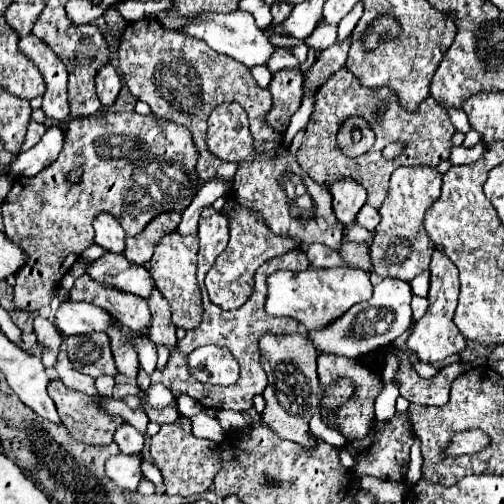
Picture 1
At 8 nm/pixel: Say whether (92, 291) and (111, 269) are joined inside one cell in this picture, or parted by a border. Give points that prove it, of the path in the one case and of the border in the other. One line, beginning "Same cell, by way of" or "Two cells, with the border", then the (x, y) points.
Two cells, with the border (87, 273), (93, 281), (99, 282), (101, 285), (109, 287), (109, 289), (116, 289), (121, 293), (133, 294), (141, 299), (147, 299)

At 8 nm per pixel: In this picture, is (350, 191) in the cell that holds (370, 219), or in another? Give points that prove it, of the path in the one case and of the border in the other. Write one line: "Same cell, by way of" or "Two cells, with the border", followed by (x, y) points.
Two cells, with the border (355, 222), (357, 215), (360, 213), (360, 210), (362, 209), (362, 206), (366, 204)

